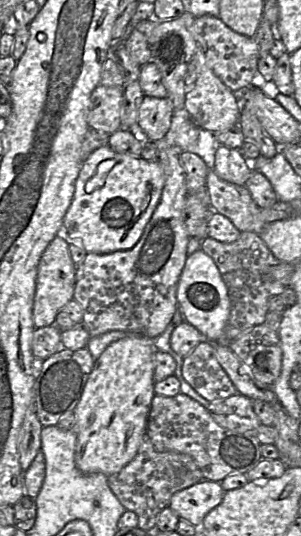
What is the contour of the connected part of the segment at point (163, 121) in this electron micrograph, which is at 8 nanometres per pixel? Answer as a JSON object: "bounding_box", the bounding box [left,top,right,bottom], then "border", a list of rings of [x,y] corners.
{"bounding_box":[138,96,174,139],"border":[[[144,96],[138,111],[138,132],[144,139],[162,139],[171,125],[174,109],[167,98]]]}

